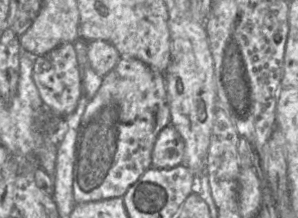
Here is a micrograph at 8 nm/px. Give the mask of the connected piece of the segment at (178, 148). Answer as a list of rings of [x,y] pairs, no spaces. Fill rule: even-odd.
[[[170,124],[161,130],[151,153],[151,167],[172,169],[184,164],[184,142],[177,130]]]

